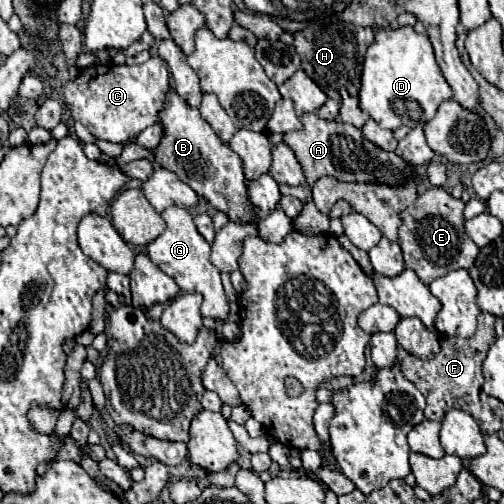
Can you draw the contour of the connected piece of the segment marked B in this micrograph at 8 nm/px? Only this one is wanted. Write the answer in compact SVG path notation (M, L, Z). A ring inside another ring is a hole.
M170 90L166 94L166 102L160 110L158 122L162 124L162 140L154 150L154 160L162 168L174 172L198 196L206 198L216 210L226 212L232 222L250 222L254 212L246 196L242 160L238 160L238 154L218 138L212 126L200 116L198 108L192 108L184 98Z

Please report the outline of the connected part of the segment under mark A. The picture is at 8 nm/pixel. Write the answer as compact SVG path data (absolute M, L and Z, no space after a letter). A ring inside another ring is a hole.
M302 114L300 122L304 124L302 130L286 132L284 144L292 148L296 154L304 176L306 186L314 186L320 176L334 176L346 182L382 182L382 184L400 184L410 174L410 164L404 162L394 152L386 152L366 140L366 150L362 150L362 132L350 124L336 122L336 120L322 120L316 114ZM352 152L352 154L350 154ZM382 166L382 168L380 168Z

